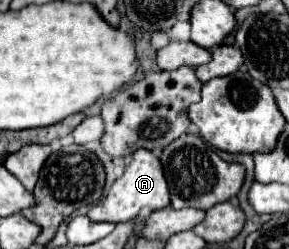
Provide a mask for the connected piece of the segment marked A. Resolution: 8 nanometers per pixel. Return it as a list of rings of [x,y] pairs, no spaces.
[[[137,149],[133,153],[133,161],[127,165],[125,173],[113,183],[107,197],[89,211],[89,219],[121,223],[121,221],[135,219],[141,213],[141,209],[145,209],[145,207],[151,211],[157,211],[167,205],[169,205],[169,185],[167,185],[161,161],[151,151]]]

